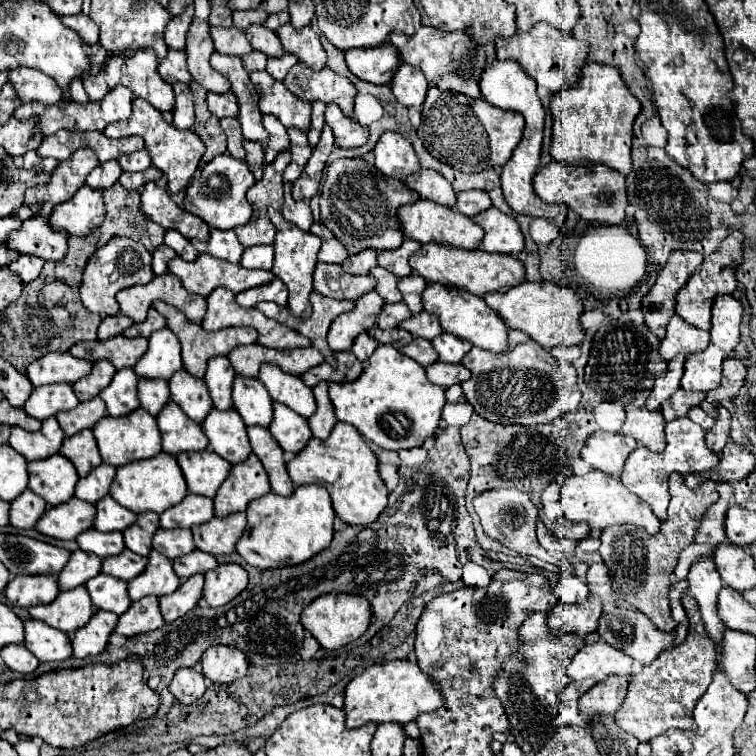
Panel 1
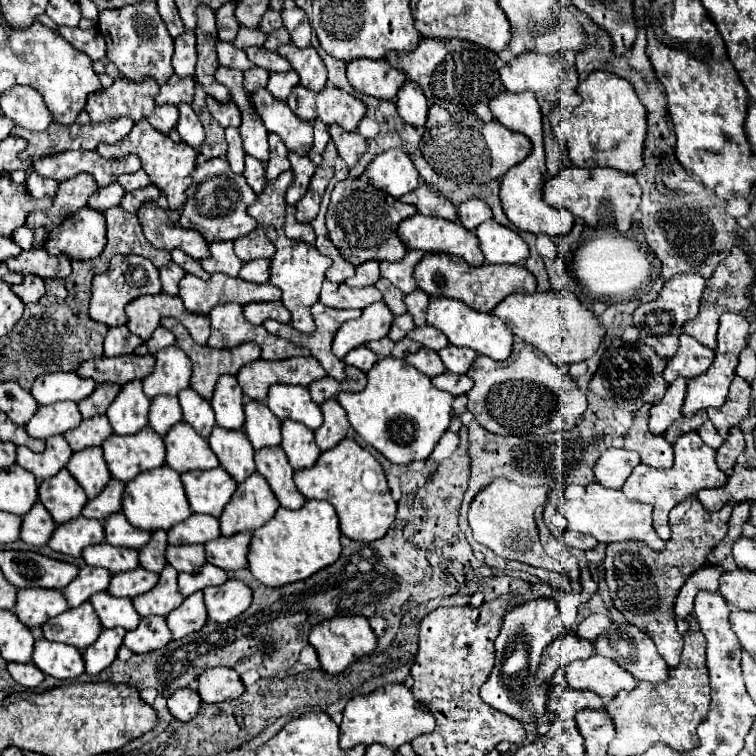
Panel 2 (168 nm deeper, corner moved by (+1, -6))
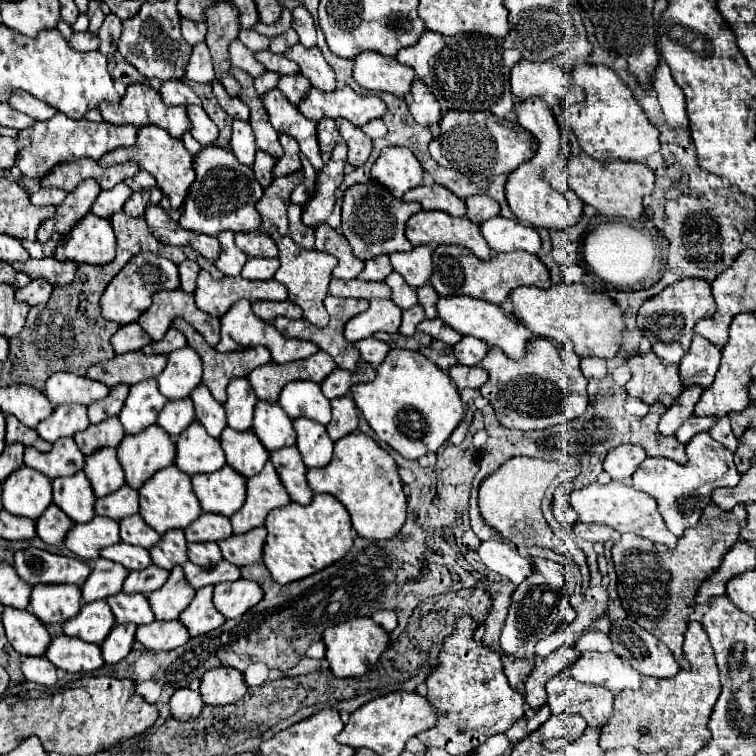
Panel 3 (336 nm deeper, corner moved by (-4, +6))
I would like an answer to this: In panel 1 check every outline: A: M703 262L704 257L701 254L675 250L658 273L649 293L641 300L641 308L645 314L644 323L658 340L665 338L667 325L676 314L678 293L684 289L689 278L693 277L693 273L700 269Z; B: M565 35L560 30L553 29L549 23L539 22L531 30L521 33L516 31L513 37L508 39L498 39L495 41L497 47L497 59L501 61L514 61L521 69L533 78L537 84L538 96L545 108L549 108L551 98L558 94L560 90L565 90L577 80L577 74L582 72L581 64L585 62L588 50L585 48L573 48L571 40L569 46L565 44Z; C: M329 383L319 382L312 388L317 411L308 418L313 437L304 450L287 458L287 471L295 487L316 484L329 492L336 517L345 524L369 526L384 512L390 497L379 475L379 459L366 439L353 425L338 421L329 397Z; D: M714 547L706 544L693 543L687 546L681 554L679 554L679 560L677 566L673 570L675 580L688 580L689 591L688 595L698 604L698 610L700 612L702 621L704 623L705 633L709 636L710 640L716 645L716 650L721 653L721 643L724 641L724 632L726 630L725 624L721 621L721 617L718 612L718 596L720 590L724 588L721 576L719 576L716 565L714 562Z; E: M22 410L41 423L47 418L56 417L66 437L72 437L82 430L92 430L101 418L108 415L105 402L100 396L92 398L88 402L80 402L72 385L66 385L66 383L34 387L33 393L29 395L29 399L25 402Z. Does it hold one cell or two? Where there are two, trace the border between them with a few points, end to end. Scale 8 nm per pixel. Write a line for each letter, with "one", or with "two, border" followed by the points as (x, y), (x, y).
A: one
B: one
C: two, border (337, 420), (327, 437), (324, 439), (313, 437)
D: two, border (712, 558), (710, 556), (699, 557), (689, 567), (686, 578)
E: two, border (80, 402), (73, 409), (60, 412), (56, 417)

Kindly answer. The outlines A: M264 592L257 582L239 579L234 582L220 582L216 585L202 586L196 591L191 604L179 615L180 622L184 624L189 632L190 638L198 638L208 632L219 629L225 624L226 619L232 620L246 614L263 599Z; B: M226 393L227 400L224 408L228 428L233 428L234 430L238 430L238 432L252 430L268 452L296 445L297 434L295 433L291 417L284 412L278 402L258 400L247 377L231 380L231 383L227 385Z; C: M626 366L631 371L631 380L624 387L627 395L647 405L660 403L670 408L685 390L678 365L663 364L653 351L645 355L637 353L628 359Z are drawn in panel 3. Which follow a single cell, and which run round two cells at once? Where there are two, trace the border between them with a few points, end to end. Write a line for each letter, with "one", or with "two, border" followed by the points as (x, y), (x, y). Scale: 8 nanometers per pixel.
A: two, border (214, 585), (211, 601), (225, 619)
B: two, border (258, 400), (253, 408), (252, 429)
C: one

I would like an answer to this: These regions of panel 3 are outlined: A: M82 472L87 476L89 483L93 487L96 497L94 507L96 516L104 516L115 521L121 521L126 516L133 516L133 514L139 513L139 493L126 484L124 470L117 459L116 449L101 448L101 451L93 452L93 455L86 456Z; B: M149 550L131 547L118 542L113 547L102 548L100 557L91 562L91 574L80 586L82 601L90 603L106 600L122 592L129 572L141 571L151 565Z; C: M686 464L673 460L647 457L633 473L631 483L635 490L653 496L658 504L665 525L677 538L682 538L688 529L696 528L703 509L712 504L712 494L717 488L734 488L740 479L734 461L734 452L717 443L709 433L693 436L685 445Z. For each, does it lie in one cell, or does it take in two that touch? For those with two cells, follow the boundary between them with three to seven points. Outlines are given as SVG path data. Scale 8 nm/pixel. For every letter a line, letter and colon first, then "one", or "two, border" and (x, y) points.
A: two, border (125, 484), (103, 497), (96, 498)
B: two, border (100, 557), (116, 561), (129, 571)
C: one

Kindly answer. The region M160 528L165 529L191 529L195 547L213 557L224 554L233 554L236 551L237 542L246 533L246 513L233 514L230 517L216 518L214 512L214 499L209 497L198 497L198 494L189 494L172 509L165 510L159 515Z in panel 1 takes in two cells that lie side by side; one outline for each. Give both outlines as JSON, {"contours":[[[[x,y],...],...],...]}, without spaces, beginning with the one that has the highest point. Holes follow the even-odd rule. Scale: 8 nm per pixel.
{"contours":[[[[189,494],[180,505],[159,515],[160,528],[193,529],[193,526],[205,525],[214,517],[214,499]]],[[[238,513],[225,518],[214,517],[205,525],[193,526],[191,532],[196,549],[220,557],[236,551],[237,542],[246,533],[246,528],[246,513]]]]}

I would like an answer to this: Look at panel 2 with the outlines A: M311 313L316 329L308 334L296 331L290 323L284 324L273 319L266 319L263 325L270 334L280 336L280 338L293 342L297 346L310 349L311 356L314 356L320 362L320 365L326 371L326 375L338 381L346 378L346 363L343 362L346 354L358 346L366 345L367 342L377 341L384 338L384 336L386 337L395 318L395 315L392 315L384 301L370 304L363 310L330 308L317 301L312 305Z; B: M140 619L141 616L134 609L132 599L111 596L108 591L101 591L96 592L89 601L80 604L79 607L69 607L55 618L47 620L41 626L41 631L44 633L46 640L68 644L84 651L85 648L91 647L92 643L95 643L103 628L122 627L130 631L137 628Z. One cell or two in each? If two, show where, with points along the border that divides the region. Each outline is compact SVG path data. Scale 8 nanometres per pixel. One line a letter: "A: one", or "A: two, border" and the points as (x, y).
A: two, border (361, 310), (358, 317), (347, 320), (332, 338), (331, 351), (343, 360)
B: two, border (89, 600), (95, 614), (103, 627)

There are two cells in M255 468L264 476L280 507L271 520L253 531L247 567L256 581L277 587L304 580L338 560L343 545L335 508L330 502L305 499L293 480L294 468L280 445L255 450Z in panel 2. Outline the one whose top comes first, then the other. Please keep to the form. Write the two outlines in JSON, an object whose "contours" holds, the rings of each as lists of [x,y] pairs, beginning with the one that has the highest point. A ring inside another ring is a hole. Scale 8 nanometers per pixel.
{"contours":[[[[278,445],[255,450],[254,460],[256,471],[268,482],[280,507],[290,510],[301,508],[305,497],[295,486],[293,480],[295,471],[288,463],[288,458],[282,447]]],[[[305,499],[298,510],[279,507],[271,520],[253,531],[247,567],[256,581],[277,587],[304,580],[338,560],[343,545],[335,508],[330,502]]]]}

